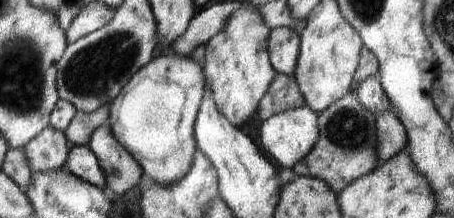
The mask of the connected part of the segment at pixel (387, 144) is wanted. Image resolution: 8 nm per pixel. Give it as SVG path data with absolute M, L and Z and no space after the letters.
M393 110L377 114L376 139L378 140L376 157L381 163L391 160L408 148L405 127Z

